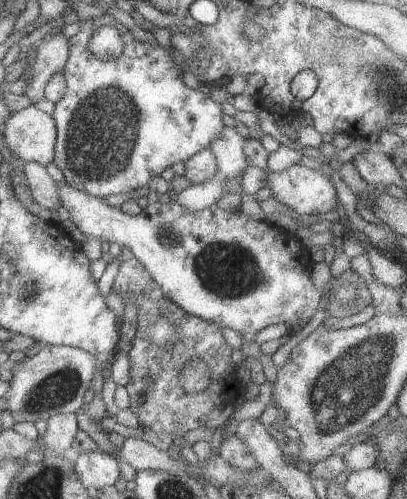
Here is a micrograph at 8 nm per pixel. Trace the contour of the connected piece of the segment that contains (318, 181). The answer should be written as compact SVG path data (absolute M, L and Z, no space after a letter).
M293 164L281 171L274 172L267 167L265 172L265 186L269 188L272 199L285 205L290 211L301 215L321 215L335 207L337 201L335 189L329 176L321 171L306 168L303 165Z

